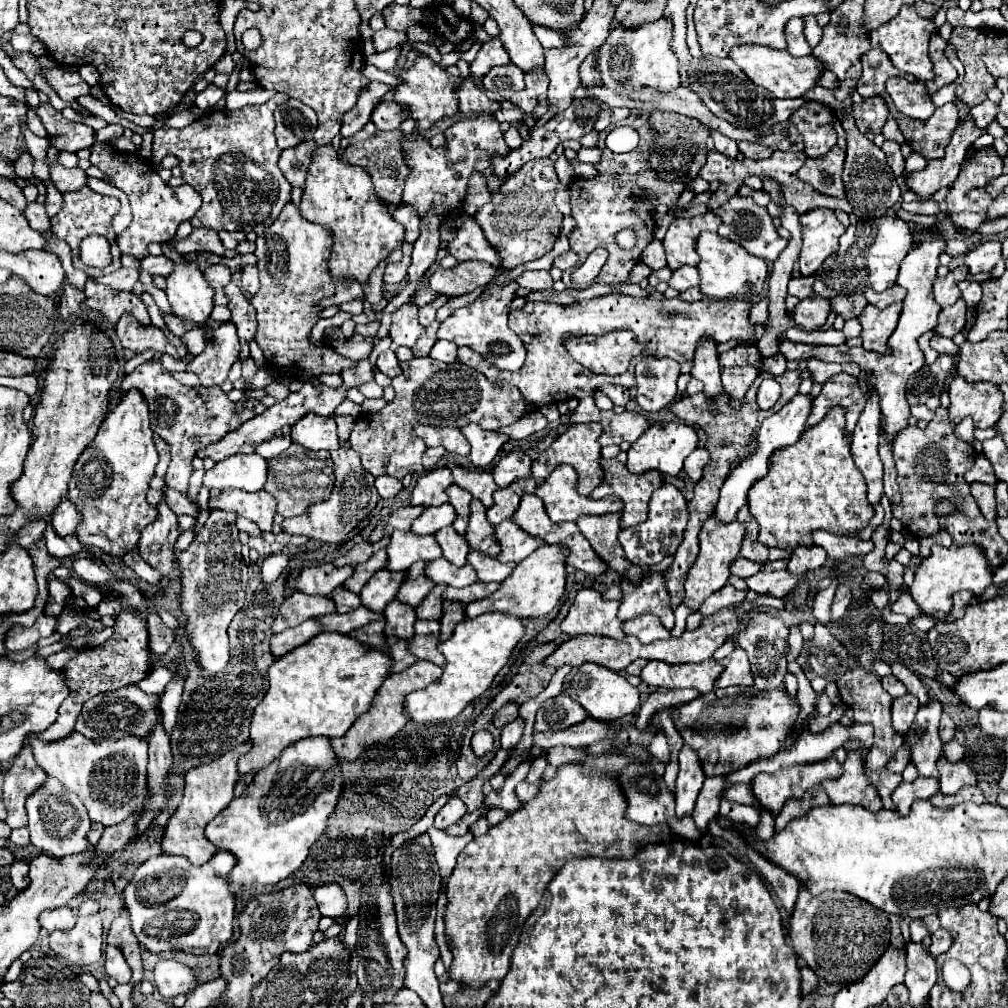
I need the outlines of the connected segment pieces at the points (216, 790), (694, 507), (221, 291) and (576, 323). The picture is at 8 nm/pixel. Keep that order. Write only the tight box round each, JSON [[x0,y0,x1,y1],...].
[[161,739,251,865],[665,369,801,607],[203,265,231,305],[457,295,753,445]]

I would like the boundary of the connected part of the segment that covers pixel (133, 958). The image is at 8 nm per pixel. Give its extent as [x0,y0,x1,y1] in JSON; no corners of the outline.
[107,911,143,985]

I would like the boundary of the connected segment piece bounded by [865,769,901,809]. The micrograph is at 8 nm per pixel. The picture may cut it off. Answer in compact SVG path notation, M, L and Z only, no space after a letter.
M867 769L865 773L867 773L867 777L871 779L871 783L875 785L875 789L879 791L879 795L881 795L881 799L883 799L883 807L885 807L885 809L893 809L891 793L893 793L893 789L901 783L901 775L889 771L889 769L877 769L877 771Z

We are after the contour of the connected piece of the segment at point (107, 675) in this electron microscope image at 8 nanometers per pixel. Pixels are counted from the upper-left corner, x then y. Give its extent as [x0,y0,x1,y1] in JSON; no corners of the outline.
[37,609,151,741]

